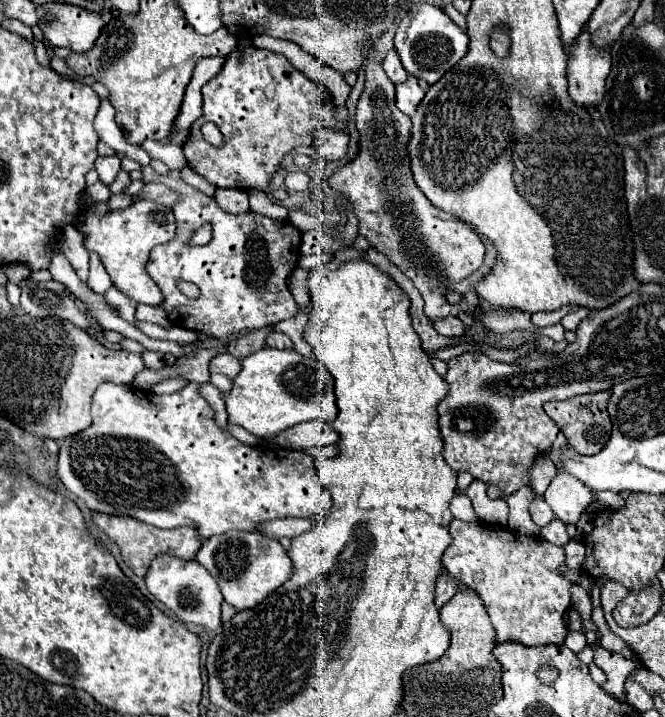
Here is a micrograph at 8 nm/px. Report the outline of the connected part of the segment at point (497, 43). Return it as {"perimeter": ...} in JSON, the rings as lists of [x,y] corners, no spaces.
{"perimeter":[[[496,26],[490,34],[490,48],[498,58],[506,58],[510,54],[510,28],[508,26]]]}

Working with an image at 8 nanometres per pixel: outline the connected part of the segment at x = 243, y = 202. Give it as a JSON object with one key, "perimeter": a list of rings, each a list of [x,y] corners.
{"perimeter":[[[216,188],[214,198],[216,198],[218,206],[222,206],[222,210],[226,210],[226,212],[240,214],[240,212],[250,210],[248,208],[248,194],[242,190],[220,190],[220,188]]]}

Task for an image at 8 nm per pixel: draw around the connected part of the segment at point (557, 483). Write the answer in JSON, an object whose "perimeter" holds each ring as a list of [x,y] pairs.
{"perimeter":[[[558,472],[552,478],[544,498],[552,506],[556,518],[560,518],[566,526],[576,524],[594,502],[594,494],[578,478],[566,472]]]}

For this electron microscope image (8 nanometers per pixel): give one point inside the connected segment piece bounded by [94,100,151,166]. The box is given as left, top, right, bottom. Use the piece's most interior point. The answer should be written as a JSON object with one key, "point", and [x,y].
{"point":[104,124]}

